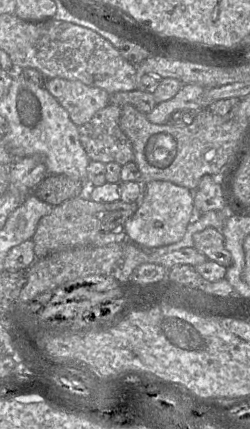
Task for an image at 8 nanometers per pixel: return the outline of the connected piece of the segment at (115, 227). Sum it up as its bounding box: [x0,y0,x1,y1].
[32,196,142,259]

